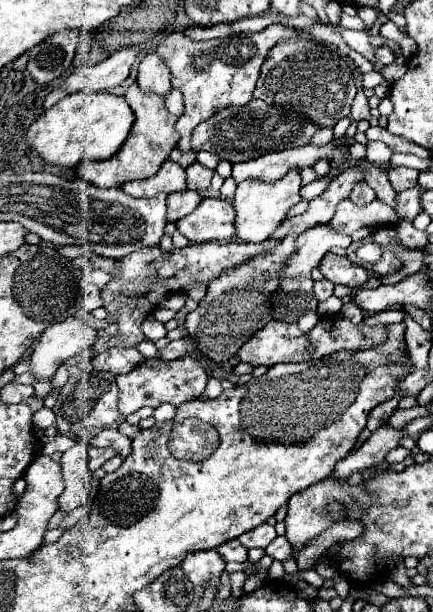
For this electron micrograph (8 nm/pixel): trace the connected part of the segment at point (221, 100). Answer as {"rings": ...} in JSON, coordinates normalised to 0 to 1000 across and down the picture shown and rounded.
{"rings":[[[624,41],[600,54],[545,54],[517,64],[485,64],[485,67],[443,67],[425,54],[393,54],[383,57],[383,64],[374,64],[374,70],[365,70],[360,87],[393,109],[397,142],[425,155],[430,185],[406,201],[406,214],[416,217],[411,240],[420,247],[443,243],[439,221],[457,201],[485,194],[513,175],[568,172],[582,162],[582,149],[600,123],[600,106],[614,96],[614,87],[628,80],[624,57],[628,77],[637,70],[651,70],[656,64],[688,60],[684,47],[656,41]]]}

